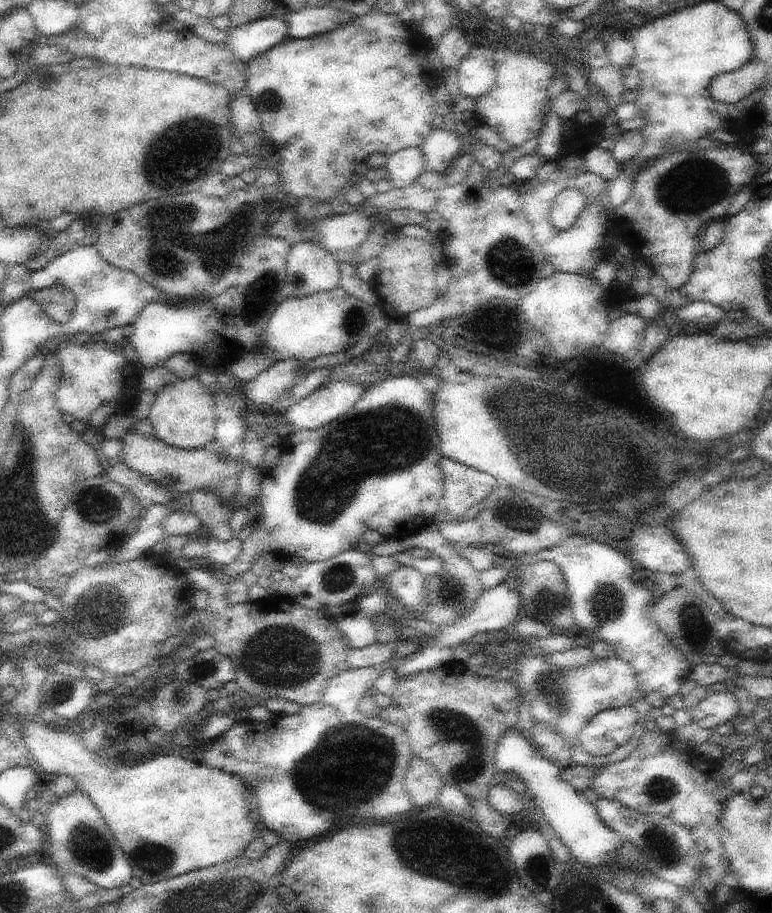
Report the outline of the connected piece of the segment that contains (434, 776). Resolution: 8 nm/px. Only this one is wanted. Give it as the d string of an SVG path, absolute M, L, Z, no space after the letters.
M413 755L410 761L404 782L406 792L418 808L439 802L441 790L445 785L439 770L416 755Z

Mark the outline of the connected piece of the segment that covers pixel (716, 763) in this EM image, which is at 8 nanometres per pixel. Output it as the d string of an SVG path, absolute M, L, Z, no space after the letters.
M656 727L653 731L646 730L641 736L638 746L627 759L616 761L614 764L596 770L592 788L599 799L620 801L624 806L642 814L660 813L676 824L687 828L702 857L704 868L709 872L712 882L717 885L723 882L726 873L731 870L726 851L722 846L723 826L720 820L723 808L726 806L726 799L734 792L726 761L727 759L708 759L692 742L679 740L676 732L664 732L661 728Z

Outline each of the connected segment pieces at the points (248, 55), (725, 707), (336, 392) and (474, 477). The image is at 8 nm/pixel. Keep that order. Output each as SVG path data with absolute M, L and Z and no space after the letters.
M272 16L240 25L230 32L225 45L246 64L251 58L270 50L289 36L289 26L284 19Z
M730 691L711 692L696 708L690 710L692 722L697 722L702 728L716 729L725 722L732 721L739 713L743 713L738 707L741 694L732 694Z
M331 379L285 412L294 430L316 430L347 414L365 393L363 385Z
M448 457L441 460L440 466L445 488L442 507L448 510L452 521L464 519L473 505L482 502L498 486L498 480L491 474Z

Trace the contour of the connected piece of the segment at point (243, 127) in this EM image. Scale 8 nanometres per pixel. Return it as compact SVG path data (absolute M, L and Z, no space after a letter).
M247 88L239 92L231 101L231 121L235 126L236 136L261 129L261 118L250 98Z

